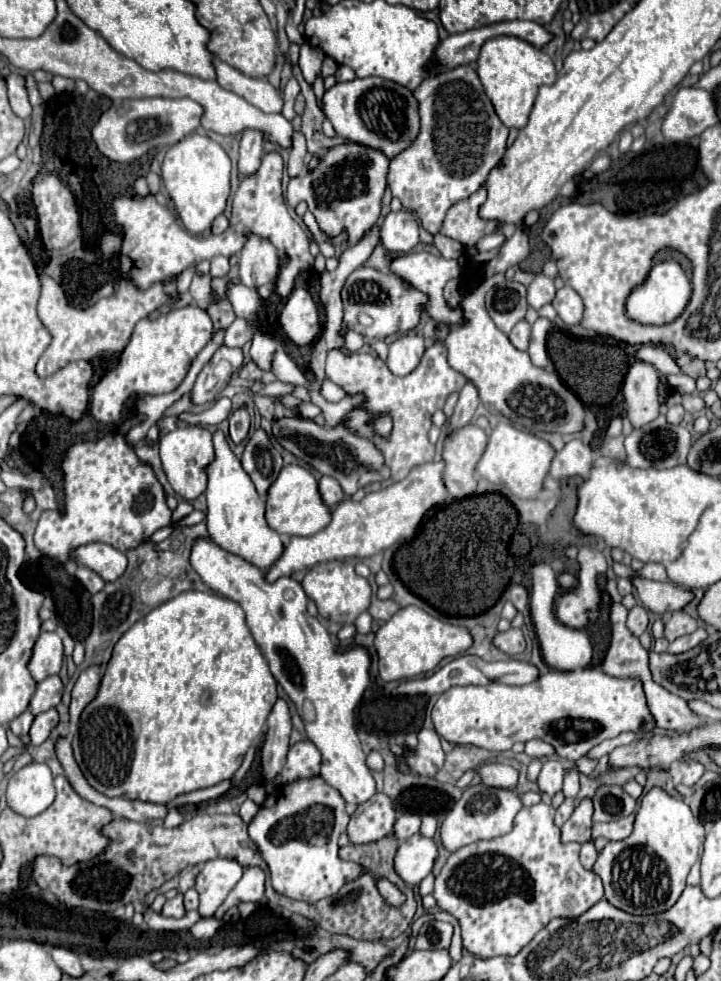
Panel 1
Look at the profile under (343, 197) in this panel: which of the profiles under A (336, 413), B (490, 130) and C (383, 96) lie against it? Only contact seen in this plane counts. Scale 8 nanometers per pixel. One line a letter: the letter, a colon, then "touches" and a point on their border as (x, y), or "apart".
A: apart
B: touches (386, 175)
C: touches (370, 148)

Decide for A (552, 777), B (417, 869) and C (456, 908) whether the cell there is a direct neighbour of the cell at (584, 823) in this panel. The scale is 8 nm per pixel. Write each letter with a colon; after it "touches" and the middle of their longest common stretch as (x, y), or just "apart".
A: apart
B: apart
C: touches (567, 842)

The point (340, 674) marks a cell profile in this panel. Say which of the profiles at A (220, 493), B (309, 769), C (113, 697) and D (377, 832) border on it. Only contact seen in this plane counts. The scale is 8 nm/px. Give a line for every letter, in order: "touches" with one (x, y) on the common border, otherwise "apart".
A: touches (235, 554)
B: touches (318, 750)
C: touches (250, 632)
D: touches (368, 799)

